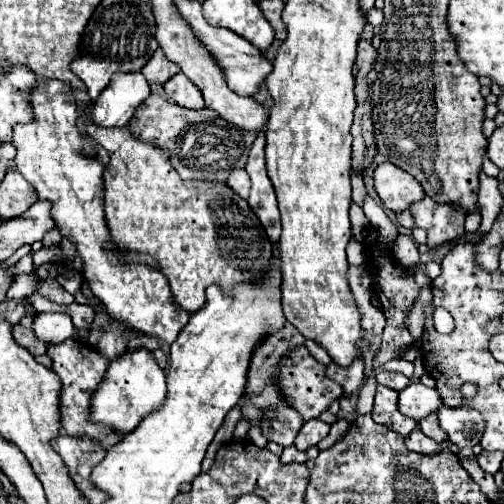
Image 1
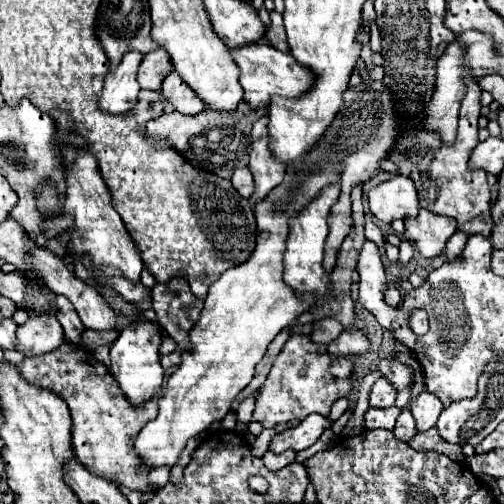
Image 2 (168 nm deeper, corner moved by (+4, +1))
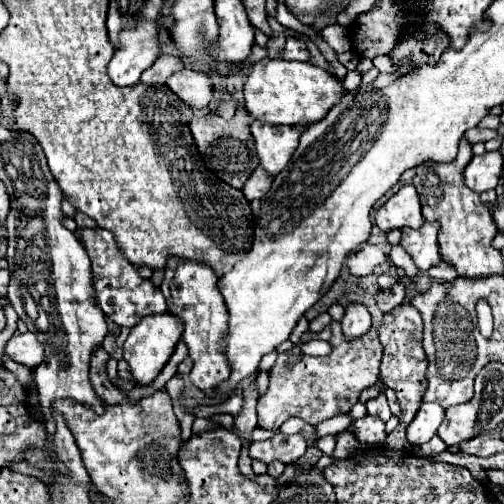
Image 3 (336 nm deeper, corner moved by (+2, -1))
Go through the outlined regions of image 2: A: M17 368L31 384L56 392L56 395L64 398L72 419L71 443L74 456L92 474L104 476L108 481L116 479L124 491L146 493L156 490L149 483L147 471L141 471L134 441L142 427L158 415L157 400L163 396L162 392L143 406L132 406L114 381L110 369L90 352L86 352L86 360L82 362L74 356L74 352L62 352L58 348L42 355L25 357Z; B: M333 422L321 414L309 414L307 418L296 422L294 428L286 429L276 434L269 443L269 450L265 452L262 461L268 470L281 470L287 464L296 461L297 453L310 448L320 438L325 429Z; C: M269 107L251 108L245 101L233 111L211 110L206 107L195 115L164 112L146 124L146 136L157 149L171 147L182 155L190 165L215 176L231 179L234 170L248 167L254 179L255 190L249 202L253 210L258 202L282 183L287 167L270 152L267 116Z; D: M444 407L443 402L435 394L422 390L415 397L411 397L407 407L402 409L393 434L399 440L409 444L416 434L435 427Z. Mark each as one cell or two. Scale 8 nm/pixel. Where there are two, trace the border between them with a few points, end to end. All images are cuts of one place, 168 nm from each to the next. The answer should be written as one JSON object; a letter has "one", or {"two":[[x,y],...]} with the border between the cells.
{"A":"one","B":{"two":[[269,449],[279,453],[291,448],[296,453]]},"C":{"two":[[266,116],[263,115],[256,119],[251,127],[247,166]]},"D":{"two":[[407,407],[415,423],[415,429],[419,432]]}}

